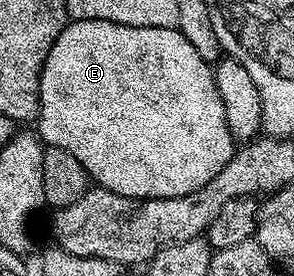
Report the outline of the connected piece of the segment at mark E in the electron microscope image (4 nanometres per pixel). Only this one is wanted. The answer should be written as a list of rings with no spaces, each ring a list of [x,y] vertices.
[[[77,17],[66,23],[55,45],[51,45],[51,53],[47,53],[47,61],[41,74],[41,114],[35,120],[35,127],[48,146],[70,151],[96,186],[136,199],[183,197],[183,193],[195,193],[195,189],[203,189],[203,185],[207,185],[207,181],[211,181],[211,177],[215,177],[215,173],[219,173],[219,169],[223,169],[223,165],[231,161],[235,150],[235,140],[231,129],[227,127],[227,113],[223,113],[223,100],[219,98],[213,72],[211,64],[203,61],[199,53],[195,53],[191,41],[187,41],[187,37],[183,37],[183,33],[176,27],[136,27],[119,25],[116,21],[106,19]]]

